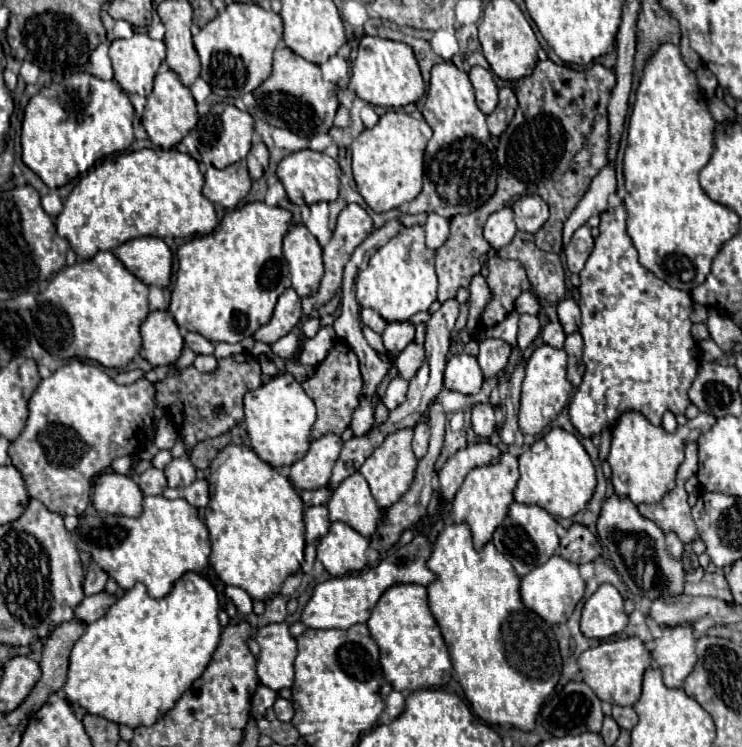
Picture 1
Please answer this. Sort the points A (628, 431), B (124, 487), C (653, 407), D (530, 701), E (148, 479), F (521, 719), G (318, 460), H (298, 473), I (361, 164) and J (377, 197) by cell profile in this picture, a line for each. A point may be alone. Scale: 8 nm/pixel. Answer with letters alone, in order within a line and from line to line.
A
B
C
D F
E
G H
I J

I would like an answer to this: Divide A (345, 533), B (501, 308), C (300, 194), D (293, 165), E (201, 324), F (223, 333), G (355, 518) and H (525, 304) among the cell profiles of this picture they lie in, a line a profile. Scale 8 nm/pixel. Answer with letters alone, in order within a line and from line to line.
A
B
C D
E F
G
H

